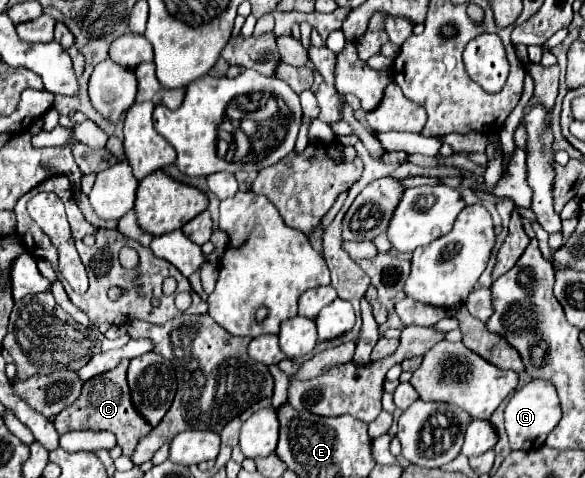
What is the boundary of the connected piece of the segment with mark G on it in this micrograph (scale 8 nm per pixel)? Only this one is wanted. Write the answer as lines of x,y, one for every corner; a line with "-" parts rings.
529,380
523,388
515,390
505,406
505,430
511,450
535,450
545,444
545,438
561,420
559,396
549,380

